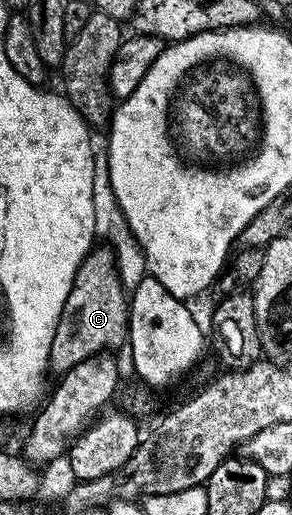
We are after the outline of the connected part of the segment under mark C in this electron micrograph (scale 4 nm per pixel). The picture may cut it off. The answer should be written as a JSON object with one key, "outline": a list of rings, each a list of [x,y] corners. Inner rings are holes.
{"outline":[[[92,247],[81,262],[77,274],[73,278],[73,286],[69,290],[69,298],[65,298],[65,306],[61,310],[61,318],[57,322],[57,330],[53,334],[51,347],[50,371],[55,374],[68,372],[77,362],[85,362],[85,358],[95,356],[98,352],[119,350],[124,347],[127,338],[127,317],[129,315],[129,292],[124,288],[116,268],[116,256],[110,247]]]}

